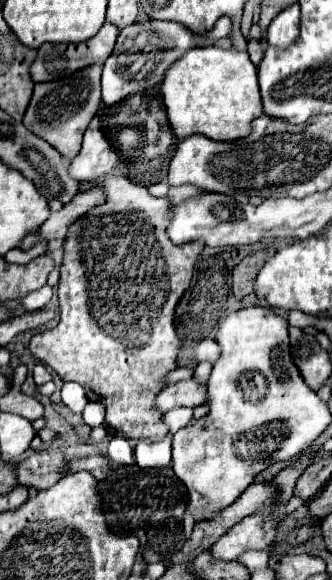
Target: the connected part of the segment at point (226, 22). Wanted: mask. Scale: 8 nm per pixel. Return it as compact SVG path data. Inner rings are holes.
M225 16L225 18L219 18L217 20L217 24L215 24L215 30L211 32L211 34L207 34L207 38L223 38L223 36L227 36L231 32L231 20Z

